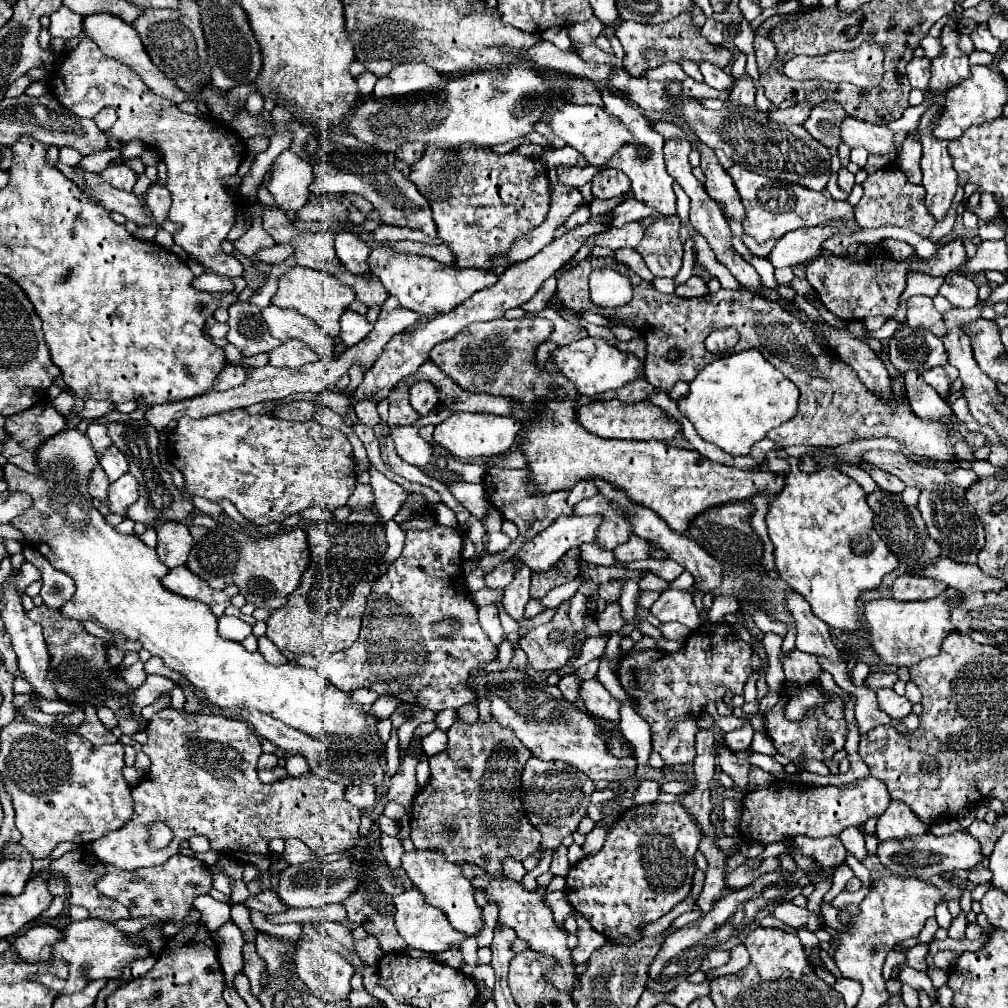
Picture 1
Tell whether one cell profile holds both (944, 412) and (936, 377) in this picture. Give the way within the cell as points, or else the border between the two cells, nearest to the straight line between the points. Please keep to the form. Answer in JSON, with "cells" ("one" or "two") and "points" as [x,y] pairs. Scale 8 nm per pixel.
{"cells":"two","points":[[921,374],[925,383],[933,387],[942,398],[947,399]]}

